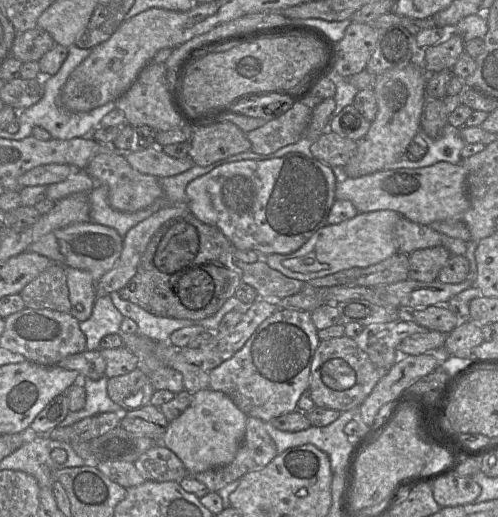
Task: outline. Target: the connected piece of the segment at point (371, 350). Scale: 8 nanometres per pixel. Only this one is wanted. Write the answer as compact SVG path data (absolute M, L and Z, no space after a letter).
M411 320L374 323L363 327L363 331L353 339L373 364L387 369L399 360L398 345L404 338L429 331Z

